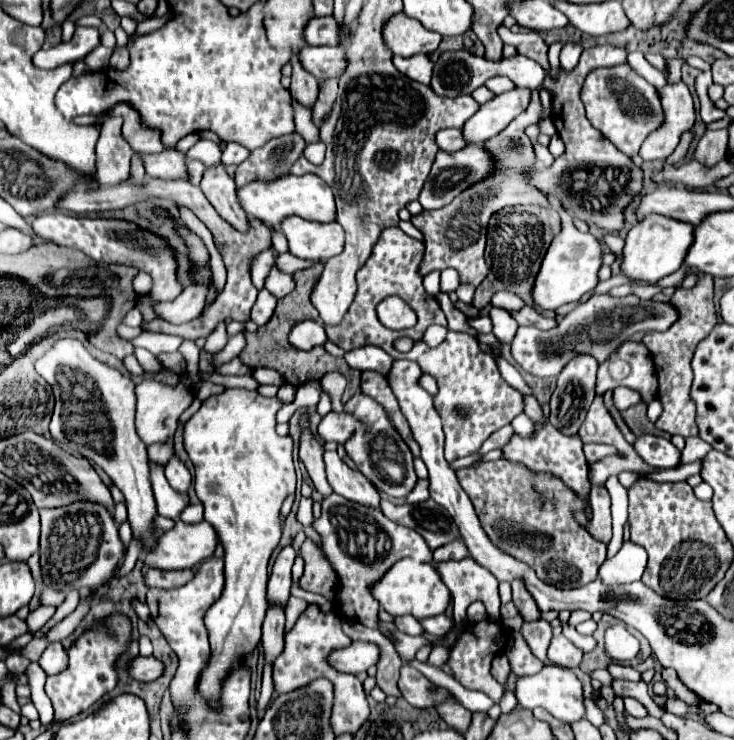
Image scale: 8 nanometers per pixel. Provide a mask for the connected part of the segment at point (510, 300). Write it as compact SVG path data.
M496 292L492 296L492 306L500 306L500 308L522 308L524 300L520 296L514 296L514 292Z

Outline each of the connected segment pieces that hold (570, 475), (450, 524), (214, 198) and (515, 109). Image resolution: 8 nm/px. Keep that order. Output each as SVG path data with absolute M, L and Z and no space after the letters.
M542 404L542 412L544 412L544 424L534 422L534 434L530 438L522 438L522 436L514 434L508 440L508 444L502 446L502 454L510 462L524 464L534 474L552 474L552 476L560 478L572 492L578 494L578 498L582 498L586 502L584 512L588 514L588 518L592 518L592 508L590 508L590 488L592 488L592 484L588 480L588 466L586 466L584 452L582 452L582 440L580 440L578 434L566 436L566 434L558 432L548 422L548 414L550 414L548 404Z
M432 498L420 504L404 504L404 506L394 506L392 502L382 500L380 510L392 522L414 528L420 536L424 536L430 550L436 550L436 546L460 538L460 532L452 516Z
M222 164L208 168L204 172L204 178L200 182L200 190L206 194L210 204L218 210L218 214L226 222L230 222L232 228L238 228L238 232L244 232L246 228L250 228L248 214L238 206L238 200L234 194L236 184L228 176L228 172L224 170Z
M512 88L502 92L480 106L480 110L466 120L462 126L462 136L468 144L482 144L484 140L502 132L510 120L524 112L530 102L530 88Z

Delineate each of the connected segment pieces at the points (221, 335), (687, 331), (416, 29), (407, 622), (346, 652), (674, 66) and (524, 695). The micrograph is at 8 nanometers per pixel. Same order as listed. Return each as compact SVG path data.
M220 322L218 324L218 328L206 338L206 344L204 344L204 350L206 352L220 352L224 346L226 346L226 342L228 342L228 336L226 336L226 324L224 322Z
M696 272L700 276L698 284L690 290L686 288L676 288L674 296L670 298L670 304L674 304L678 308L678 320L666 330L666 332L648 332L642 342L648 346L652 358L654 358L654 366L658 372L658 398L662 402L664 412L660 414L660 418L656 420L656 428L668 432L668 434L680 434L684 438L688 436L696 436L698 434L698 426L694 422L694 412L696 412L696 404L694 400L690 400L690 384L692 384L692 368L690 368L690 360L694 356L694 348L698 346L700 340L704 340L714 324L718 324L718 316L716 316L716 308L714 308L714 282L710 276Z
M398 12L386 20L382 38L392 54L406 58L414 54L432 54L442 40L438 32L426 30L418 20L408 18L404 12Z
M398 616L398 618L394 618L394 626L396 626L396 630L400 630L404 634L410 634L410 636L424 634L422 626L418 624L418 620L414 616Z
M352 642L344 650L336 650L330 656L330 664L338 668L340 672L348 674L360 674L366 672L370 666L376 666L380 660L380 652L376 644L370 642Z
M680 58L666 59L667 62L667 72L668 72L668 83L674 84L681 81L681 66L684 62L690 62L691 65L694 63L692 58L686 61Z
M544 664L538 674L532 676L518 676L516 680L516 698L522 708L534 710L534 708L544 708L548 710L554 718L562 722L574 722L584 718L584 696L582 696L582 684L576 678L572 670L566 670L556 664Z

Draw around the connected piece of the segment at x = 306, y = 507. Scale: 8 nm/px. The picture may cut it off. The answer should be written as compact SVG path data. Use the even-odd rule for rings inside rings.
M302 498L302 500L300 500L298 520L300 520L304 526L310 526L310 524L314 522L314 520L312 520L312 498Z

